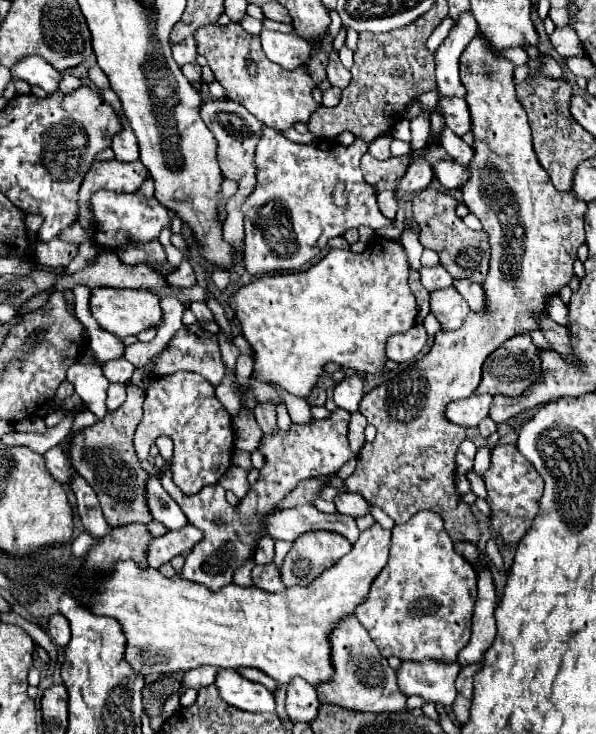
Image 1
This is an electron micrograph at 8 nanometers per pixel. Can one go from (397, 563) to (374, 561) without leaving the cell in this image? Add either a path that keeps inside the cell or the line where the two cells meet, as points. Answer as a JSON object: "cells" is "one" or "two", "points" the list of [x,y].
{"cells":"two","points":[[355,616],[358,606],[369,596],[374,580],[378,578],[378,574],[387,564],[389,549],[391,549],[392,531]]}

